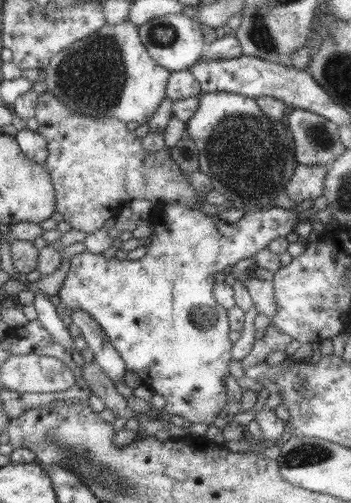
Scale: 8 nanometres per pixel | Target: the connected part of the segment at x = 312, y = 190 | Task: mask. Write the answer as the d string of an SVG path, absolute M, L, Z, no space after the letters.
M298 164L285 185L285 194L297 205L303 200L314 200L323 192L323 177L329 165L305 166Z

